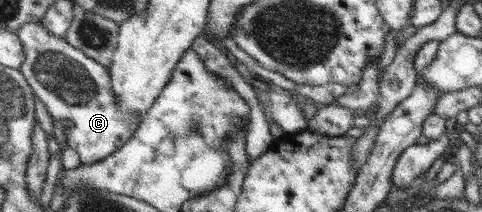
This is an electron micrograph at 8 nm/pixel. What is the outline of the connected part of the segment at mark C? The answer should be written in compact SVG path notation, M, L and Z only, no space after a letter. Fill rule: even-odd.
M41 23L24 25L18 35L26 52L20 69L50 116L65 124L63 131L67 136L67 146L79 154L81 164L95 164L130 141L143 116L128 112L118 103L109 68L66 39L53 36Z

